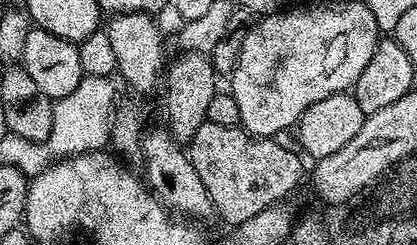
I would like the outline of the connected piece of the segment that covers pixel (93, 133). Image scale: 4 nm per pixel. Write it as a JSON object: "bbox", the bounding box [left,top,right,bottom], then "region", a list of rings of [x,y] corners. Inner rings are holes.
{"bbox":[46,77,115,159],"region":[[[107,77],[104,84],[88,84],[83,78],[74,94],[53,103],[51,134],[46,147],[54,153],[55,159],[76,156],[78,153],[96,152],[105,149],[111,141],[112,106],[115,83]]]}

